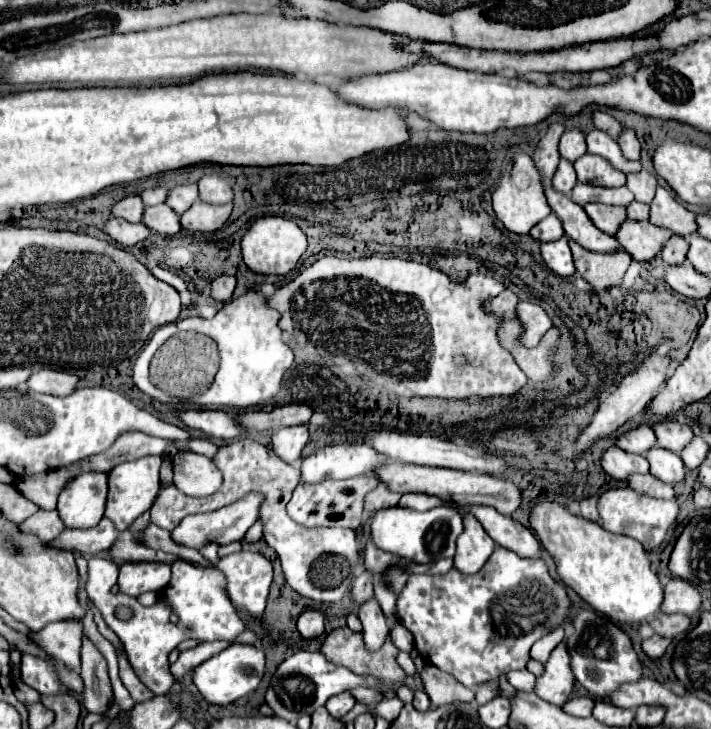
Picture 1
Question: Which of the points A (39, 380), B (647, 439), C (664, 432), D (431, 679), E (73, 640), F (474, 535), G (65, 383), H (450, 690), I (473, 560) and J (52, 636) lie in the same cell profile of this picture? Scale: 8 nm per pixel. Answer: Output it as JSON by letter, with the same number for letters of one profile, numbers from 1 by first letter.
{"A":1,"B":2,"C":3,"D":4,"E":5,"F":6,"G":1,"H":4,"I":6,"J":5}

